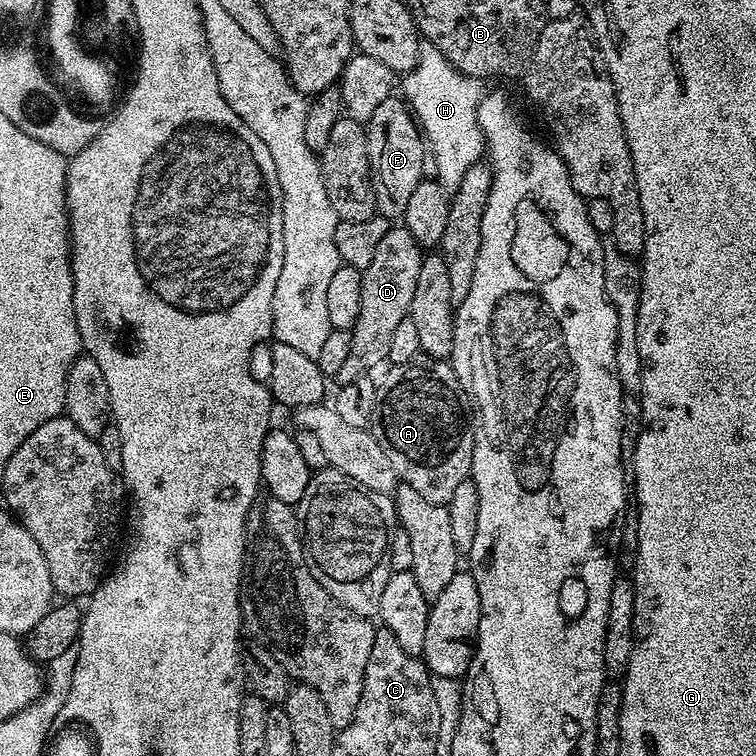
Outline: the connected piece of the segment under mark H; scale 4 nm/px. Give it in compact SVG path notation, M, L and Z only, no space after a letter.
M431 46L421 47L418 62L411 70L403 73L402 80L403 99L416 117L424 142L431 145L434 153L438 165L435 179L442 190L456 193L458 186L462 186L462 178L466 178L466 170L481 163L486 152L478 118L481 81L459 72L438 49Z

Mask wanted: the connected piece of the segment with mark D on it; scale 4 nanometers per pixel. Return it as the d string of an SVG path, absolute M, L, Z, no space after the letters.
M389 227L370 266L362 269L362 303L358 306L358 318L350 329L350 355L342 365L342 370L338 370L334 377L337 385L354 382L360 376L369 375L373 371L371 368L379 360L387 361L394 329L398 322L402 322L402 318L409 315L410 302L414 302L414 282L418 282L418 266L422 266L424 257L420 243L408 233L407 228Z

